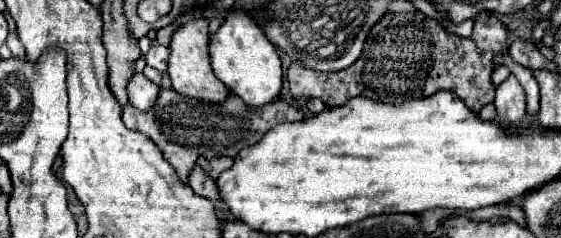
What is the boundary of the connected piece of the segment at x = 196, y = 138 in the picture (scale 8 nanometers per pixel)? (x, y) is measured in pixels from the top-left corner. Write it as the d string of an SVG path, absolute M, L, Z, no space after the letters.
M160 91L160 97L156 101L156 107L148 113L138 111L130 103L124 105L124 125L128 129L136 129L144 135L148 135L156 147L164 153L164 159L176 169L176 175L186 183L188 173L194 167L196 159L204 155L206 159L212 157L236 157L240 149L248 145L256 145L272 127L276 127L280 121L276 117L278 103L274 101L264 107L250 107L240 97L230 93L226 103L206 103L200 99L182 97L176 91Z

